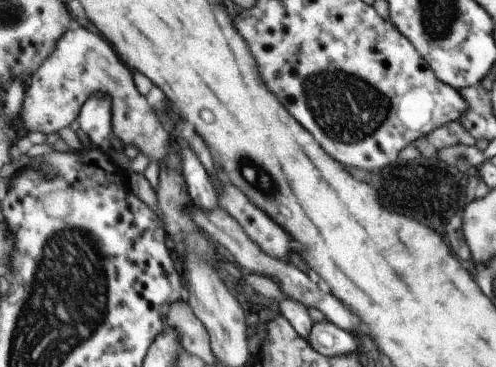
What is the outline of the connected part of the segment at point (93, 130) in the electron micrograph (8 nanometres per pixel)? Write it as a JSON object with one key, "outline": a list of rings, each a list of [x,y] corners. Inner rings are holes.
{"outline":[[[92,95],[85,100],[81,114],[78,116],[80,128],[90,139],[92,148],[108,151],[111,147],[111,96],[105,98]]]}

